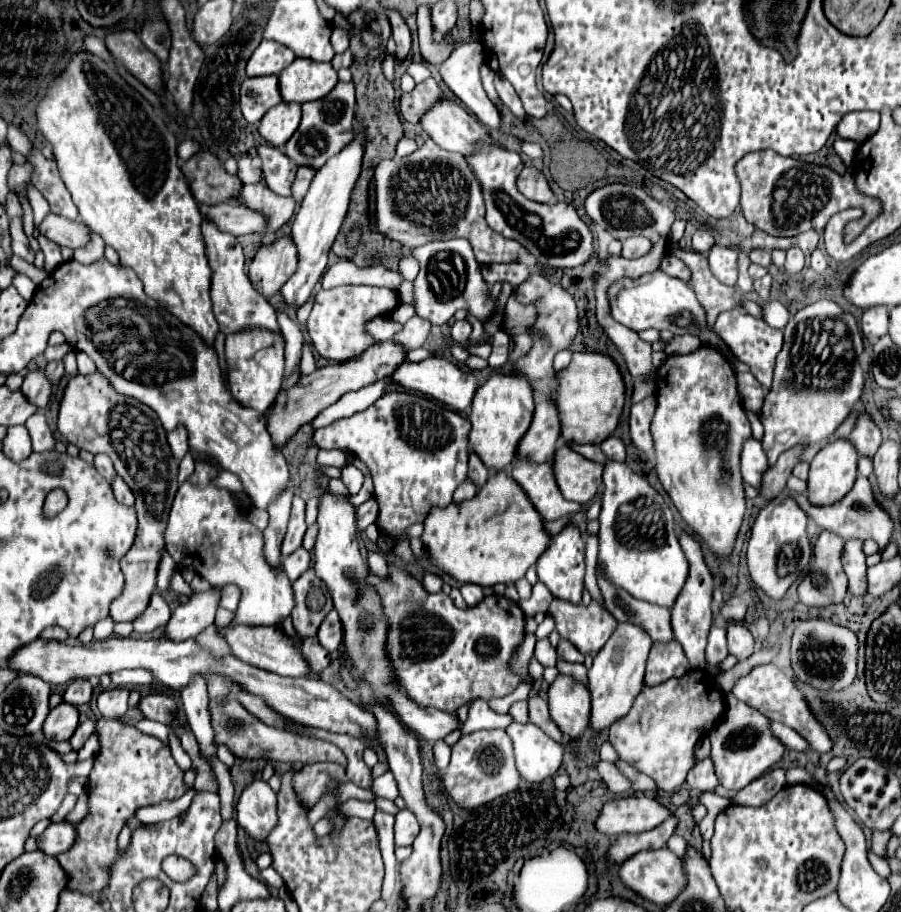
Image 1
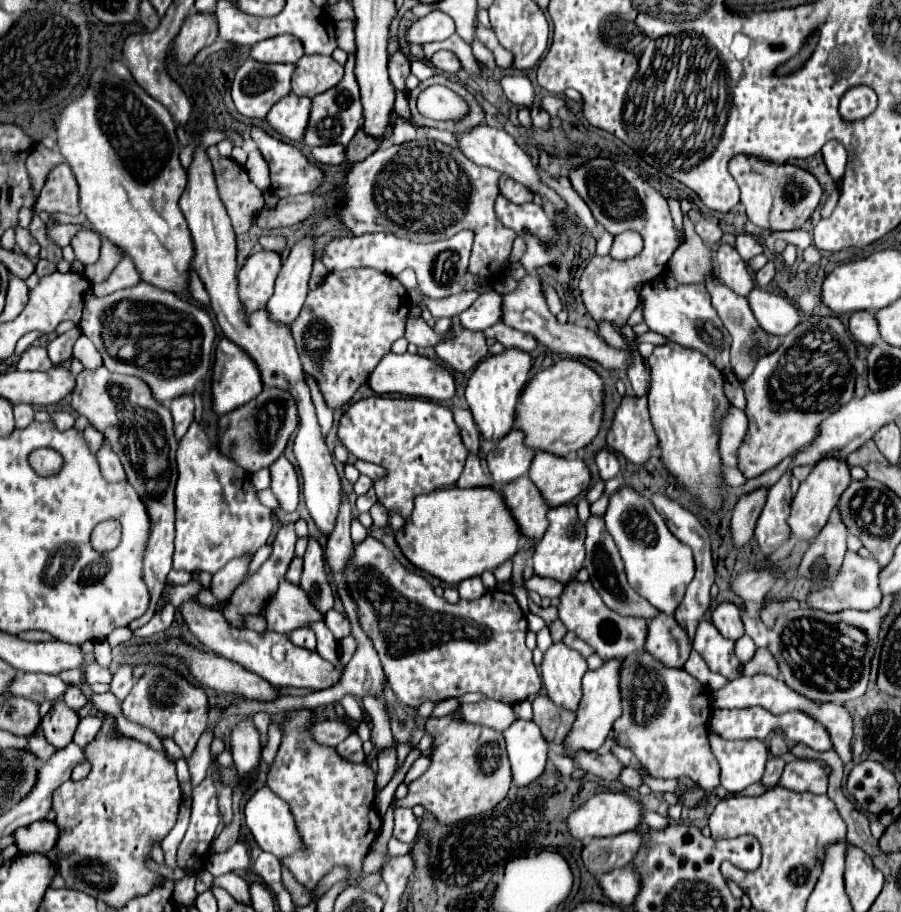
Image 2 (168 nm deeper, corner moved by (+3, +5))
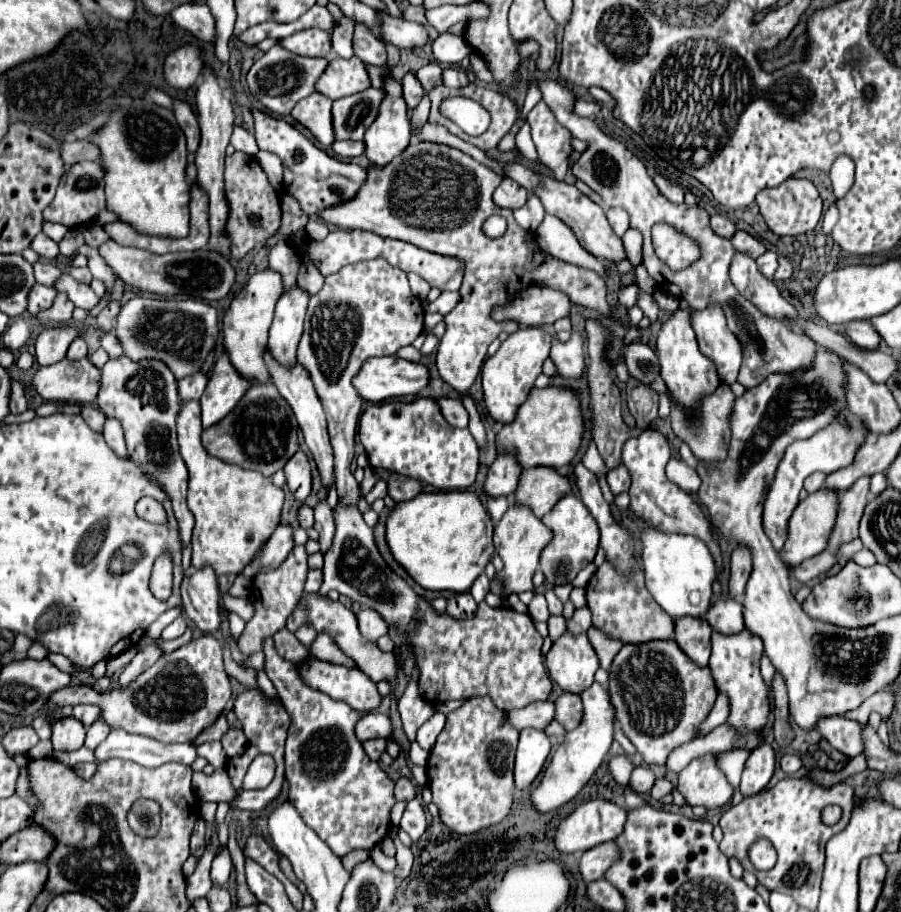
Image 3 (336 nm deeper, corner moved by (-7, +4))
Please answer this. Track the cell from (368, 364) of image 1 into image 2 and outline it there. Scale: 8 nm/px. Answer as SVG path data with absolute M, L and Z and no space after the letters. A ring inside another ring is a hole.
M264 388L260 396L252 402L228 412L220 420L220 446L222 454L230 456L236 464L246 468L248 472L256 472L260 468L268 468L276 458L282 456L288 438L296 430L296 402L288 392L280 392L280 388Z

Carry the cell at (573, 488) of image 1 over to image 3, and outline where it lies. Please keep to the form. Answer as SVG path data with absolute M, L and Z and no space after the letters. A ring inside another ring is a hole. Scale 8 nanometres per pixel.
M532 467L520 473L518 489L514 491L514 503L530 507L532 513L540 519L566 493L570 493L570 481L558 475L556 469Z

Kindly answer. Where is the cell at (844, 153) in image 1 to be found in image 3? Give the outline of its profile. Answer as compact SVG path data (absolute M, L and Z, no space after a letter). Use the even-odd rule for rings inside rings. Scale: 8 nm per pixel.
M840 155L830 169L830 179L834 187L834 197L842 199L854 185L854 161L846 155Z

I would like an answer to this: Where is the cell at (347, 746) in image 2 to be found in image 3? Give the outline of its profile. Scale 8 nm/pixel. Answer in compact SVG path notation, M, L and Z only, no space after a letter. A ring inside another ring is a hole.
M380 737L364 741L364 749L372 761L380 759L380 755L386 751L386 745L388 745L388 739L380 739Z

